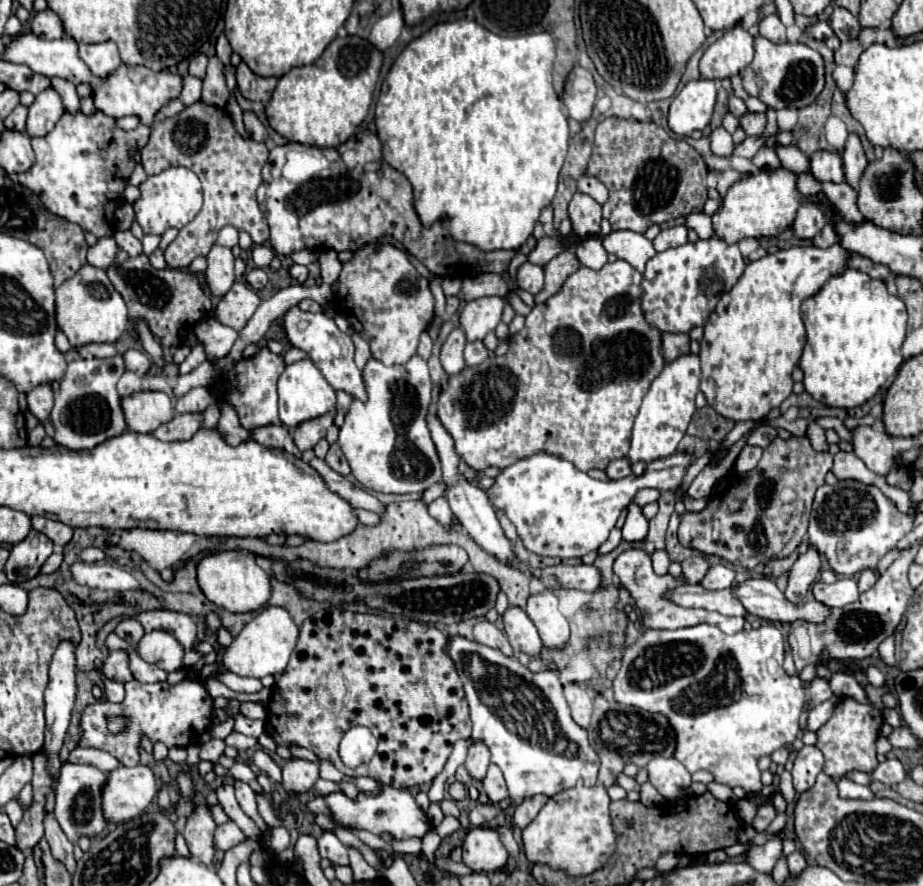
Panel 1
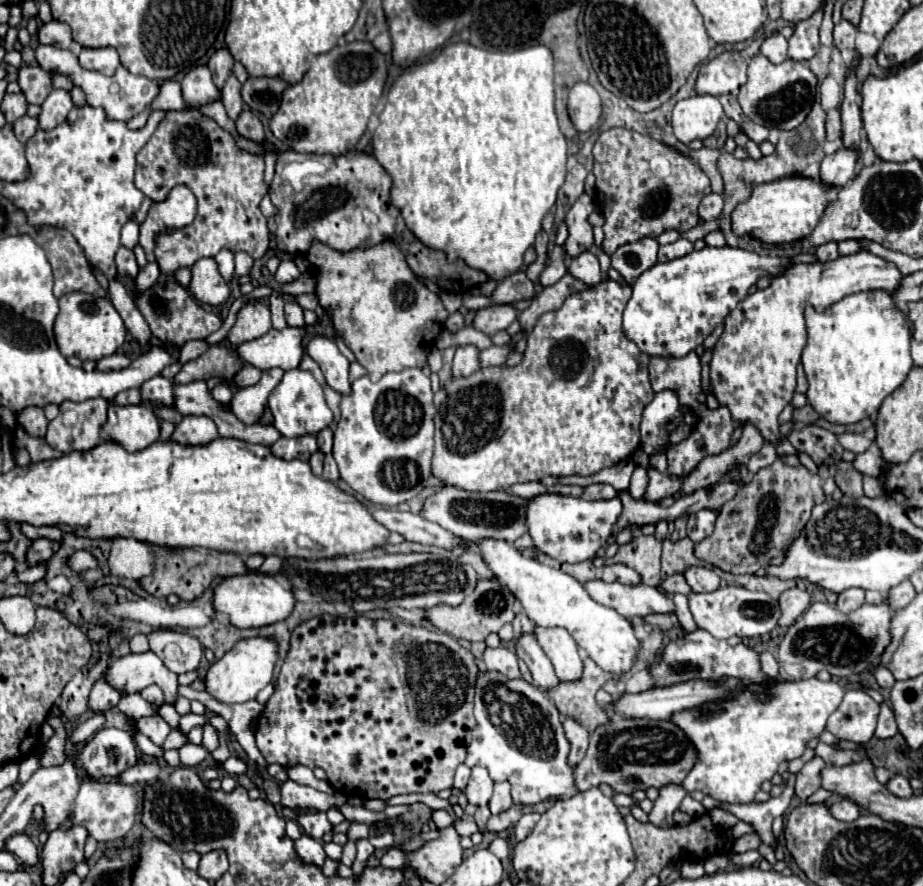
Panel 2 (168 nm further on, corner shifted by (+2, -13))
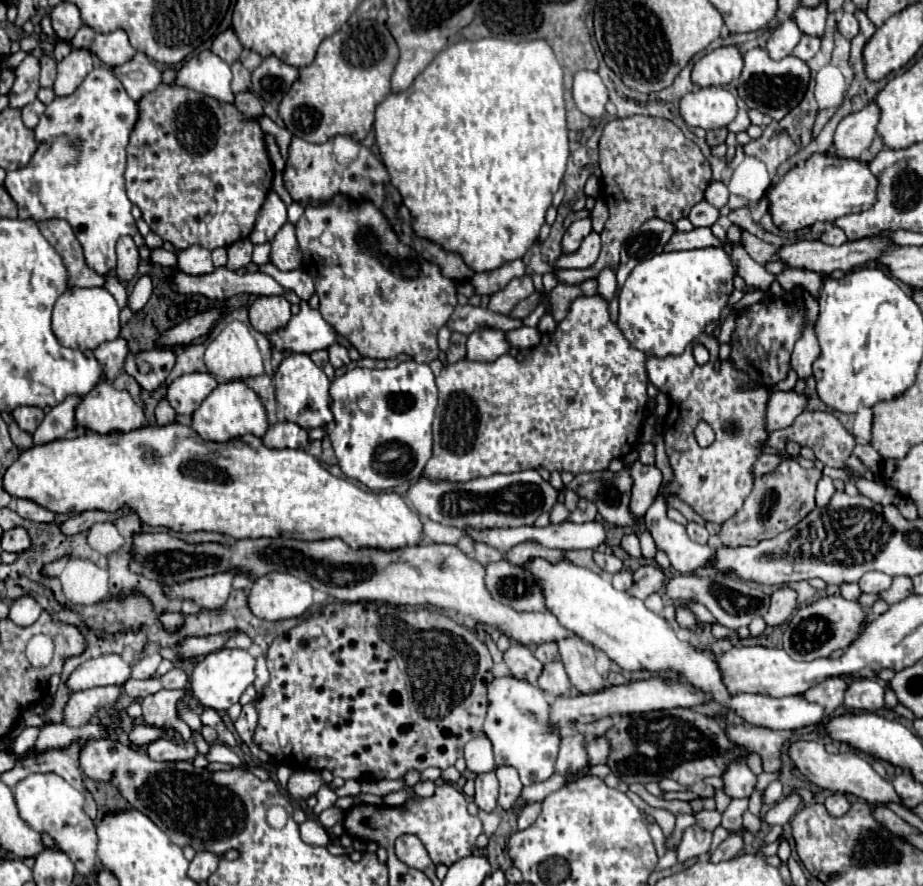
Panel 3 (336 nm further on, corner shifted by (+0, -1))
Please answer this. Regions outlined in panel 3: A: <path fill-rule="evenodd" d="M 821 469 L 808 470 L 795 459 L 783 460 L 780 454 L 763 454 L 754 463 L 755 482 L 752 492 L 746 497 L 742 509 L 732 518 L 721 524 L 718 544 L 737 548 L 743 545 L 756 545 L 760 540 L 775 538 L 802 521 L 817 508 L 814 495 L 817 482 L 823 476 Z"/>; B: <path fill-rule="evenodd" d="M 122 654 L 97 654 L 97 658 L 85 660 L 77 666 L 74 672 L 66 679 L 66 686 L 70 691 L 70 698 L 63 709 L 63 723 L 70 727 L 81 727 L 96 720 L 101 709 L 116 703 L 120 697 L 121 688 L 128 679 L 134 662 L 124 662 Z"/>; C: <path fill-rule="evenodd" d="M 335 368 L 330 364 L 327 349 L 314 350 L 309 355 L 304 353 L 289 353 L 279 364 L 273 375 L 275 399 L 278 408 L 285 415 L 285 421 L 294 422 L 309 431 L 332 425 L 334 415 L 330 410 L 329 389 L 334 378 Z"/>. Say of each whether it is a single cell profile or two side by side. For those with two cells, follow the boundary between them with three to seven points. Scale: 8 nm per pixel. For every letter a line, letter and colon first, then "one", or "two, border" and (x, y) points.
A: two, border (783, 461), (772, 471), (755, 477)
B: two, border (119, 687), (103, 685), (88, 687), (84, 690), (70, 693)
C: two, border (309, 355), (318, 367), (330, 379)

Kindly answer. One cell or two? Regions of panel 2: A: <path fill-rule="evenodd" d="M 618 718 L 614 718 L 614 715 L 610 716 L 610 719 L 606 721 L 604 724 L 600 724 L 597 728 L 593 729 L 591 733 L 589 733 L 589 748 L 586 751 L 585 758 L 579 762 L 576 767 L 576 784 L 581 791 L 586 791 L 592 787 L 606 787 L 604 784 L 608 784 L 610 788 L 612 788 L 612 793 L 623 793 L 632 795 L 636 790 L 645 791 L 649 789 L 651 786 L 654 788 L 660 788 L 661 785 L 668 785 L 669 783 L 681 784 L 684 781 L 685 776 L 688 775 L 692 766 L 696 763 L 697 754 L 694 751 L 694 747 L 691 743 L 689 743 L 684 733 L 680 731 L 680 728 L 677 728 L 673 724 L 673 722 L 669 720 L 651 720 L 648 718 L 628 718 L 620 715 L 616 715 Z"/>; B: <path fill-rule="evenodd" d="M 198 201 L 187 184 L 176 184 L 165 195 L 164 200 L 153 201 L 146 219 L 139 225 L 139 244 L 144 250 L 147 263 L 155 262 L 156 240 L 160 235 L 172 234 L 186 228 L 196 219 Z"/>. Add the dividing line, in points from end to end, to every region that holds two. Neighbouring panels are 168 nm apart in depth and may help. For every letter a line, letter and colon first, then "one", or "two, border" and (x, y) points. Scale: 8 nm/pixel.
A: one
B: one

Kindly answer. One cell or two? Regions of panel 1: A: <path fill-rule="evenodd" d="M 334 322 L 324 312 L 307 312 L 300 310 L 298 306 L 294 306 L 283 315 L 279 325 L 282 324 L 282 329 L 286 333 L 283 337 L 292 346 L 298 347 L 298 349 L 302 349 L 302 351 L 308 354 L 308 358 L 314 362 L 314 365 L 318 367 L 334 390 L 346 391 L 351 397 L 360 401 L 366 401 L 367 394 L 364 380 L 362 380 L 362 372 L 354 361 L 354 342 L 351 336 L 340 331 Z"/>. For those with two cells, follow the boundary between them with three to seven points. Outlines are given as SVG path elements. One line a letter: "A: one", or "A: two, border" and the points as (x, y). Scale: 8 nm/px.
A: one

